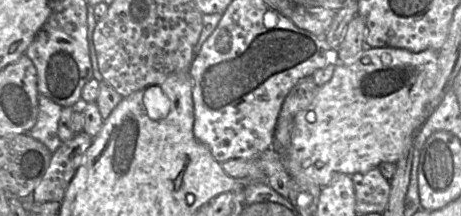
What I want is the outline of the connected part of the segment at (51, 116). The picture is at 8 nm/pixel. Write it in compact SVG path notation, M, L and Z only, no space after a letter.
M39 94L38 100L36 123L26 134L42 142L52 153L55 153L62 145L58 135L58 123L63 107L43 94Z

